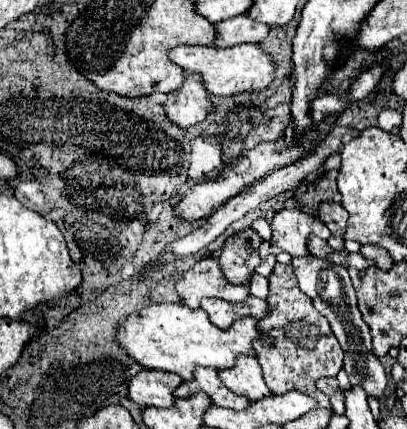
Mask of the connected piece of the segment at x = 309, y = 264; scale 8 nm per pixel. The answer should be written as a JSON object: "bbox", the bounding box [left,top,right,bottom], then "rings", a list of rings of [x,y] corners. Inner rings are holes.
{"bbox":[292,256,388,398],"rings":[[[304,256],[304,258],[292,258],[292,268],[294,274],[300,282],[300,290],[310,296],[310,300],[314,302],[314,308],[326,316],[326,320],[330,322],[330,328],[334,332],[334,336],[338,338],[342,350],[344,350],[344,368],[348,372],[350,384],[358,384],[366,390],[368,396],[376,396],[382,398],[384,388],[388,384],[386,378],[386,370],[380,364],[380,360],[372,354],[372,340],[370,340],[370,330],[362,320],[362,314],[356,306],[356,292],[352,288],[350,276],[346,272],[344,266],[338,266],[334,262],[328,262],[324,258],[316,258],[316,256]]]}

